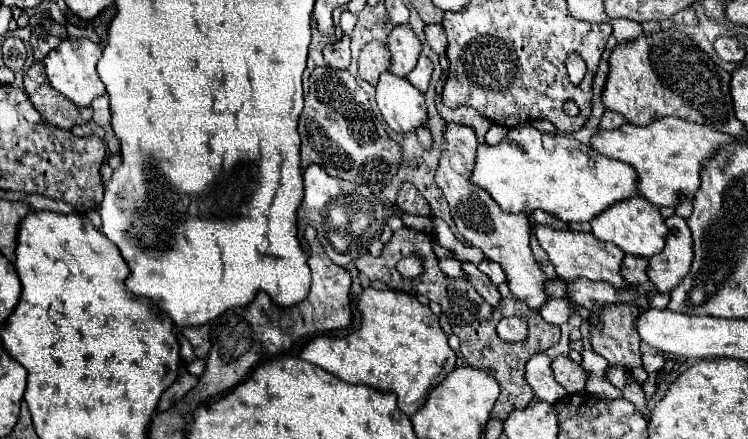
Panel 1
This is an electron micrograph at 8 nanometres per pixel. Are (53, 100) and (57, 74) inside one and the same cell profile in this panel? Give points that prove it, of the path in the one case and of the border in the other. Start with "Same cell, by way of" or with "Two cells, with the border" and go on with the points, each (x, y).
Two cells, with the border (43, 61), (48, 82), (50, 82), (50, 86), (54, 90), (63, 94), (76, 106), (91, 107)

